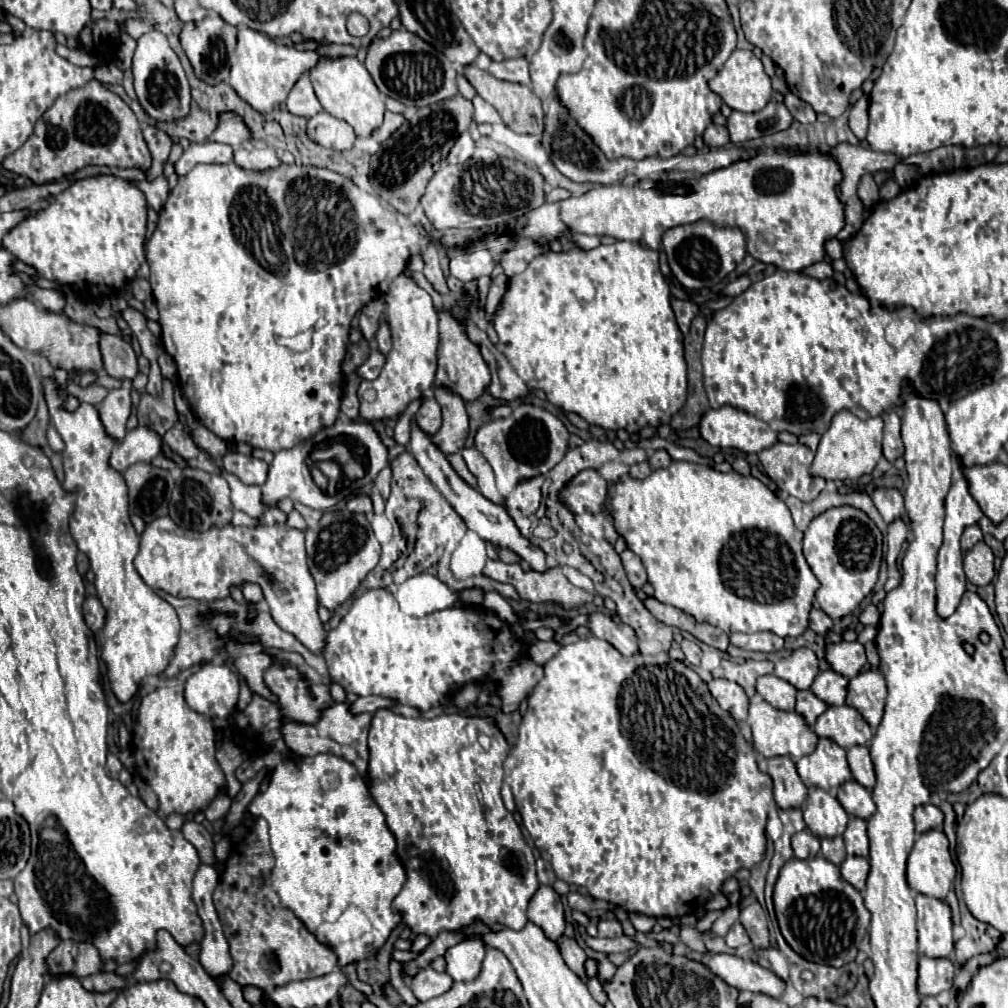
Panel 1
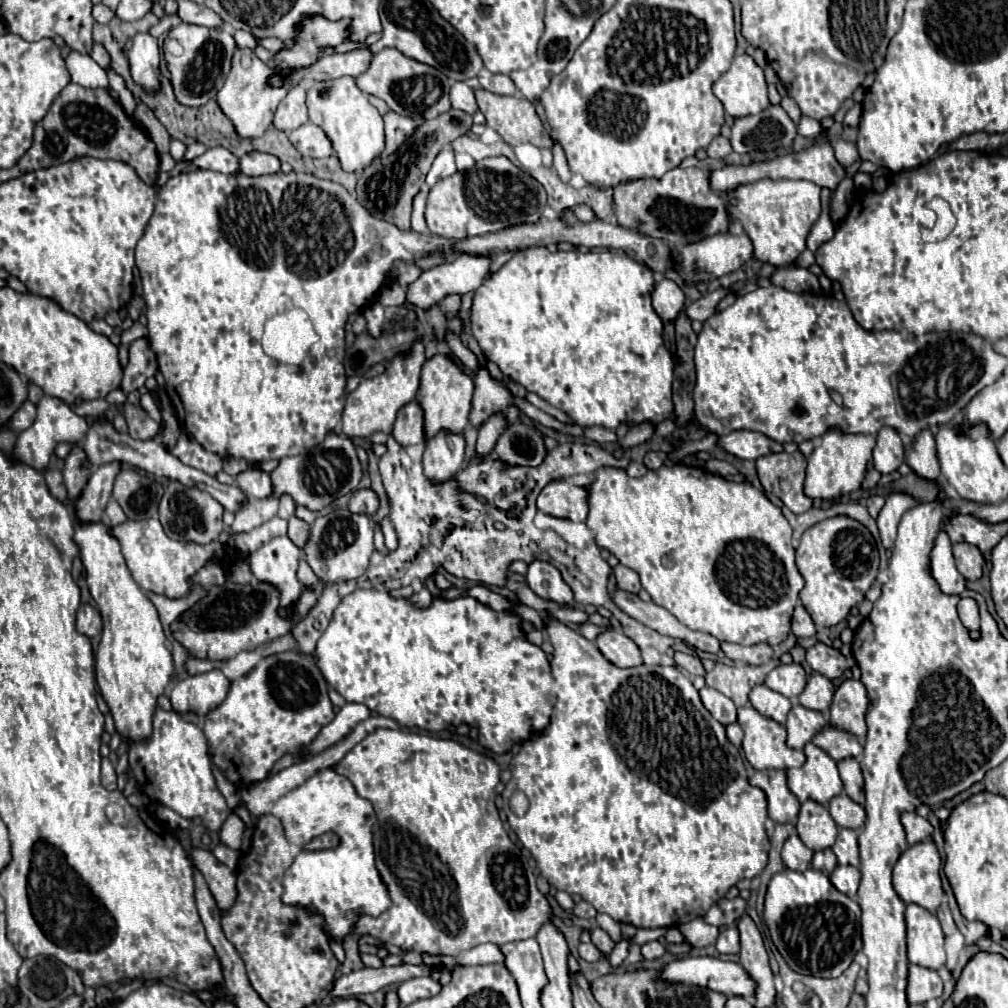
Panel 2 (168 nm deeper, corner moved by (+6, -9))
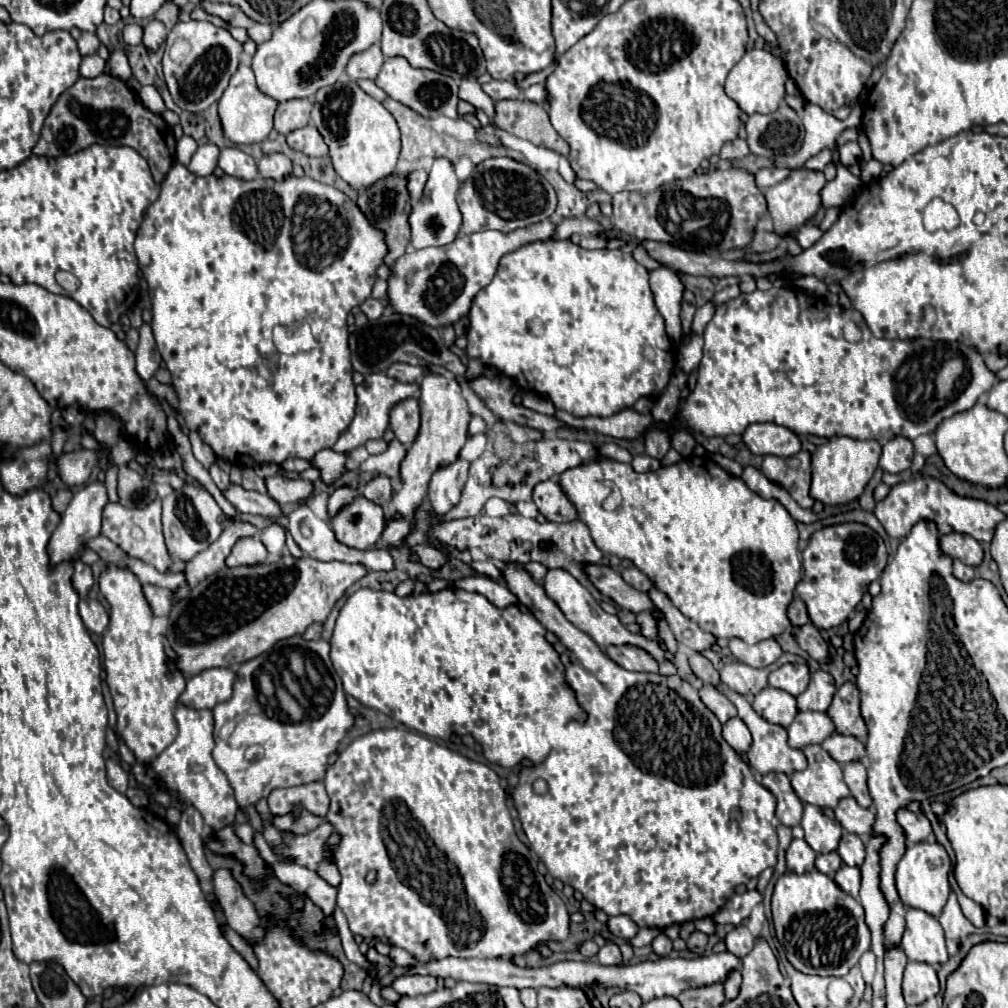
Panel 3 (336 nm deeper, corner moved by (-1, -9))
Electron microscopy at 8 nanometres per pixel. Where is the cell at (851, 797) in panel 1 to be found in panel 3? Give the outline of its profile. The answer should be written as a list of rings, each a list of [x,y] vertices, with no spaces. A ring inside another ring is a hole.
[[[846,796],[844,800],[840,800],[838,806],[834,808],[834,814],[846,832],[858,834],[860,838],[866,838],[872,834],[876,816],[870,810],[858,806],[858,802],[852,796]]]

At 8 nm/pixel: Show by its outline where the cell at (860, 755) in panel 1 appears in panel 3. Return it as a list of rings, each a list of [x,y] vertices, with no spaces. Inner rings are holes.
[[[848,762],[844,764],[844,782],[850,788],[850,794],[856,798],[856,802],[862,808],[870,808],[872,806],[872,798],[868,792],[868,784],[866,784],[866,768],[862,762]]]

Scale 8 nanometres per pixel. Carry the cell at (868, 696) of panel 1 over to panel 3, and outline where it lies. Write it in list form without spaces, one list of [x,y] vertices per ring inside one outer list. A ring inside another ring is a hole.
[[[846,682],[836,690],[836,696],[830,708],[826,710],[826,714],[832,718],[838,734],[854,736],[860,742],[866,740],[868,730],[860,716],[860,698],[858,698],[858,690],[854,684]]]

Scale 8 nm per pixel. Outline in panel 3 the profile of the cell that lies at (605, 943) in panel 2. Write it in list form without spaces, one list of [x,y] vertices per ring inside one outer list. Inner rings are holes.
[[[610,942],[610,944],[602,946],[602,948],[600,948],[600,952],[596,954],[596,958],[598,958],[598,962],[600,962],[600,964],[604,964],[604,966],[614,966],[614,964],[620,964],[620,962],[622,962],[620,948],[618,948],[614,942]]]

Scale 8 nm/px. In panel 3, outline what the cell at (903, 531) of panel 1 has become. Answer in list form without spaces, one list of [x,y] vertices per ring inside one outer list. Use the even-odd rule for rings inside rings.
[[[916,478],[916,480],[908,480],[908,482],[900,482],[900,484],[892,486],[888,496],[876,504],[874,514],[880,520],[880,524],[884,526],[884,530],[888,532],[888,536],[900,538],[900,540],[904,536],[908,536],[908,532],[912,530],[912,526],[916,522],[926,520],[926,522],[934,522],[938,526],[938,534],[962,532],[962,534],[970,534],[972,538],[976,538],[980,542],[990,542],[994,536],[996,524],[1006,518],[996,506],[992,506],[984,500],[958,496],[944,482],[940,482],[936,478]]]

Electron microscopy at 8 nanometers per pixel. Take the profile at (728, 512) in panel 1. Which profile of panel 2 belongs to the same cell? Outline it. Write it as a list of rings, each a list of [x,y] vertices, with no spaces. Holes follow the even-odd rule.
[[[661,466],[659,470],[649,470],[643,478],[629,478],[625,470],[621,468],[601,468],[597,472],[597,480],[589,486],[589,516],[587,516],[587,526],[595,532],[597,546],[609,550],[623,566],[635,570],[641,576],[643,588],[649,592],[651,600],[663,608],[667,608],[679,622],[689,626],[691,630],[707,632],[715,636],[721,642],[735,642],[735,644],[779,644],[787,638],[791,632],[791,618],[793,610],[799,602],[799,592],[805,586],[803,576],[799,574],[795,566],[795,548],[791,546],[791,526],[783,512],[757,488],[753,488],[749,482],[729,482],[717,474],[707,472],[705,468],[695,468],[695,466]]]

